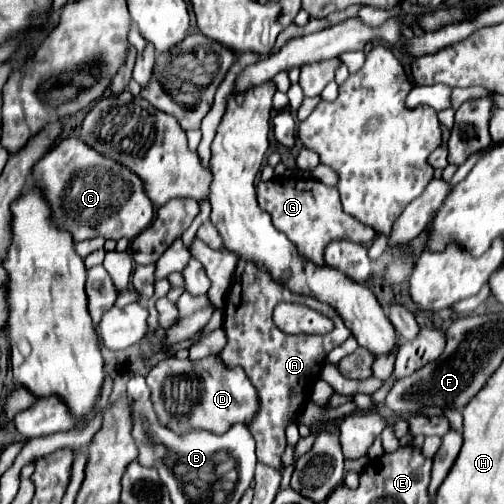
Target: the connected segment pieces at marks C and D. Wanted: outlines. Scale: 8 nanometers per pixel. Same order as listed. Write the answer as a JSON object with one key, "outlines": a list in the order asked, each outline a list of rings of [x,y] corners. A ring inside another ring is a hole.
{"outlines":[[[[61,139],[33,169],[33,179],[43,187],[61,229],[73,233],[73,241],[91,237],[133,239],[153,219],[153,205],[143,191],[141,179],[127,167],[105,159],[79,139]]],[[[209,355],[199,361],[177,357],[159,361],[149,371],[147,385],[151,389],[155,413],[159,413],[159,423],[179,431],[179,435],[193,429],[223,433],[235,423],[249,425],[251,419],[255,419],[255,413],[259,413],[257,391],[247,379],[243,367],[227,367],[217,355]]]]}

